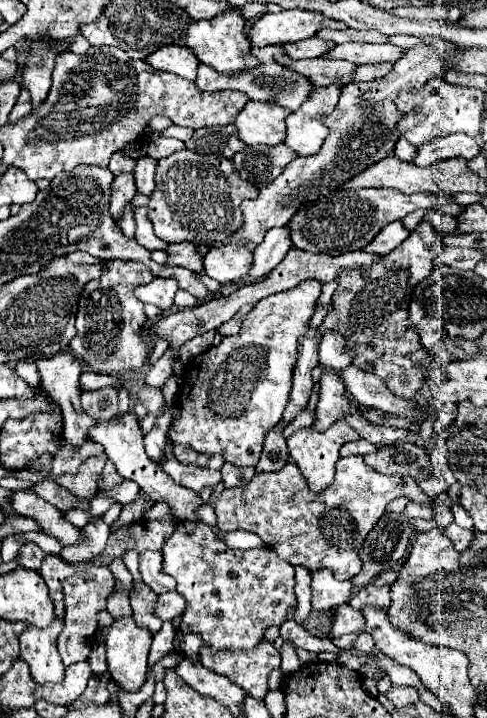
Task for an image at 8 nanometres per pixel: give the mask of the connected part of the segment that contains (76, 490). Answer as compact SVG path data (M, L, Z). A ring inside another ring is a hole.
M101 455L101 457L91 457L91 459L87 459L87 461L81 465L77 477L75 477L75 475L63 475L63 477L59 477L59 479L55 479L55 481L57 481L61 487L69 489L77 499L91 501L93 495L97 493L97 479L99 479L99 475L101 475L101 469L103 469L105 461L107 461L105 455Z

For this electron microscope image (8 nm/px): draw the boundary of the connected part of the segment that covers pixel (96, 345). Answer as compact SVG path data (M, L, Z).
M109 261L107 269L99 279L89 281L79 297L77 311L77 335L71 339L69 349L75 357L85 359L85 365L95 373L129 373L139 371L149 357L147 343L143 341L143 327L147 317L143 313L143 303L137 301L133 289L141 283L149 283L153 279L151 269L133 261Z

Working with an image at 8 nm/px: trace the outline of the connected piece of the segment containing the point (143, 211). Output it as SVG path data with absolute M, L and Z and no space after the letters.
M139 207L135 211L135 225L137 225L137 231L135 231L135 239L149 251L167 251L169 245L165 245L155 233L153 233L153 225L147 217L147 207Z

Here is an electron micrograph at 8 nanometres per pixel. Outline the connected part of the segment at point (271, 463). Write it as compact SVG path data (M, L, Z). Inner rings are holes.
M283 423L275 425L275 429L271 429L265 437L265 447L263 447L263 453L261 453L261 461L255 465L257 473L261 471L279 471L285 463L287 463L287 445L285 445L285 439L281 435L283 431Z

